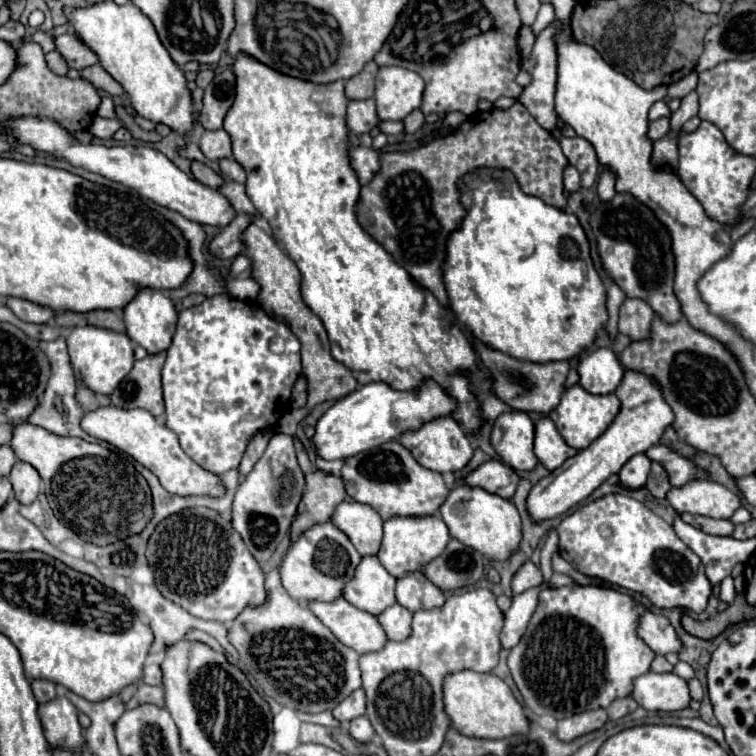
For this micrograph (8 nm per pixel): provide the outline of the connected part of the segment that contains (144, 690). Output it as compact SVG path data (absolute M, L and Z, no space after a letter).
M142 684L142 688L138 688L138 692L126 702L126 708L136 708L138 704L146 704L146 702L164 706L164 688Z

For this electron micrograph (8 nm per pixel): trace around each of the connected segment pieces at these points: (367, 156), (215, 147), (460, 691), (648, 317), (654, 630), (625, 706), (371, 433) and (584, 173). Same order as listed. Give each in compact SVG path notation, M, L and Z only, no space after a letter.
M358 146L350 150L350 156L352 156L352 168L360 176L360 184L366 186L380 172L380 154L372 148Z
M226 130L204 132L204 136L200 138L200 150L210 160L230 158L232 156L232 138L228 136Z
M472 670L456 672L444 682L444 706L452 720L452 728L474 738L508 738L528 734L530 720L514 698L508 684L494 674L478 674Z
M626 298L620 306L620 322L618 330L632 340L642 340L648 336L648 328L652 322L654 310L640 298Z
M646 612L638 626L638 636L656 652L656 654L680 654L684 650L682 640L678 638L676 630L668 622L666 616Z
M628 696L628 698L620 698L620 700L614 700L614 702L610 704L610 708L608 708L608 716L610 716L612 720L618 720L618 718L622 718L622 716L634 712L636 708L638 708L638 704L636 704L636 700L632 700L632 696Z
M426 380L420 392L400 392L382 382L370 382L332 404L320 416L312 436L312 452L322 460L350 458L354 454L376 448L376 444L398 438L404 430L420 428L426 420L448 416L452 408L454 400L448 398L446 392L432 380Z
M576 136L576 138L562 138L560 146L562 146L562 152L566 154L568 162L574 164L576 170L580 172L580 186L590 188L596 182L598 170L600 170L592 144L588 144L588 140Z

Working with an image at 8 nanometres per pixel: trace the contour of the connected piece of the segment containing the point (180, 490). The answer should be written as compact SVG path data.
M100 406L98 410L84 414L82 428L90 436L96 436L100 440L110 442L112 446L120 448L122 452L132 456L136 462L146 466L152 474L156 474L156 478L160 480L164 490L168 490L174 496L182 496L182 498L188 498L188 496L220 498L220 496L226 494L226 488L224 488L220 476L214 474L214 472L208 472L200 464L196 464L180 448L178 436L168 426L164 426L160 420L156 420L150 412L144 412L142 408L122 410L122 408L114 408L114 406L108 406L108 408Z

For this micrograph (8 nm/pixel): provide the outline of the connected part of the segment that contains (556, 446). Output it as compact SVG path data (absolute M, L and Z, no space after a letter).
M542 418L540 422L536 422L534 454L544 464L544 468L554 472L568 458L576 456L576 450L568 448L568 444L562 440L562 436L558 434L558 430L550 418Z

